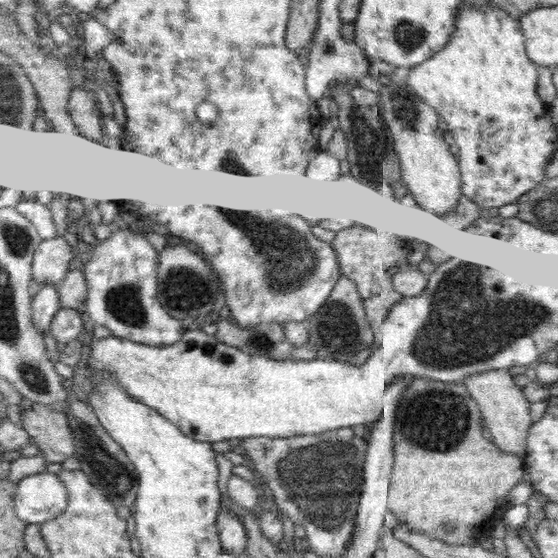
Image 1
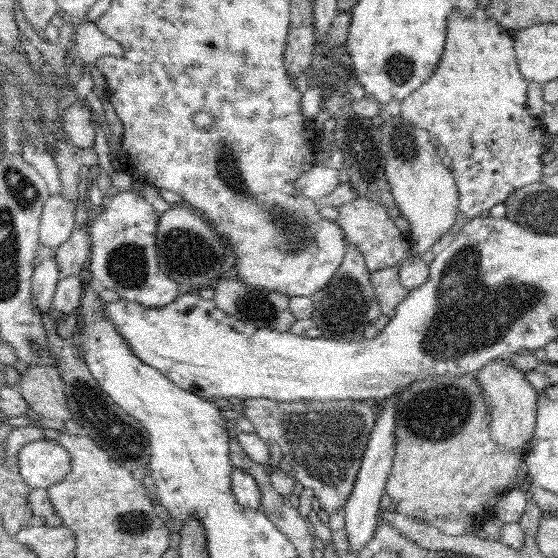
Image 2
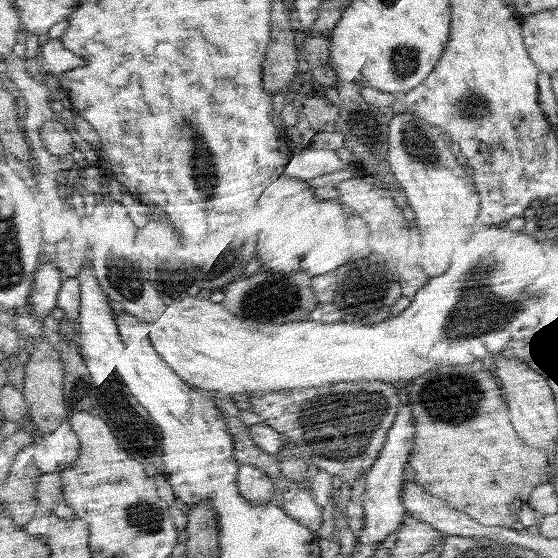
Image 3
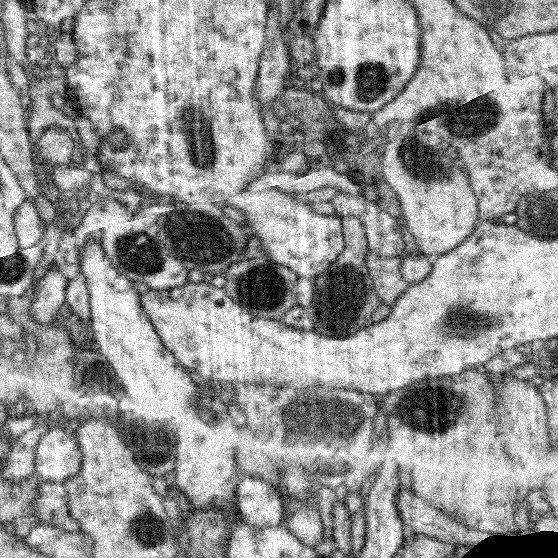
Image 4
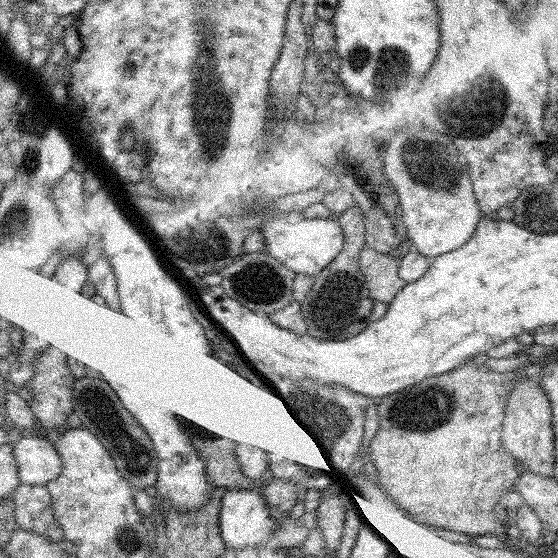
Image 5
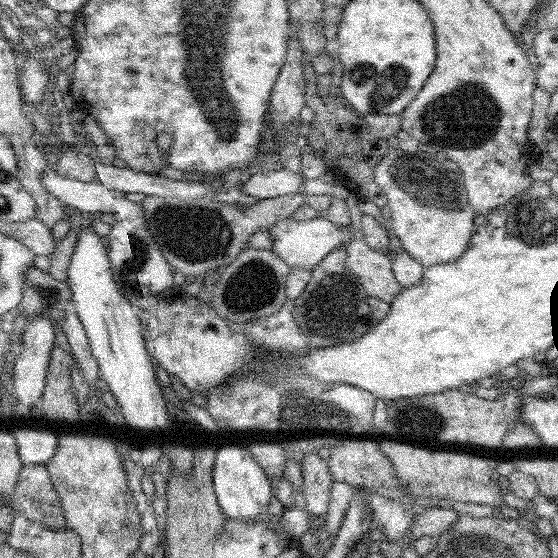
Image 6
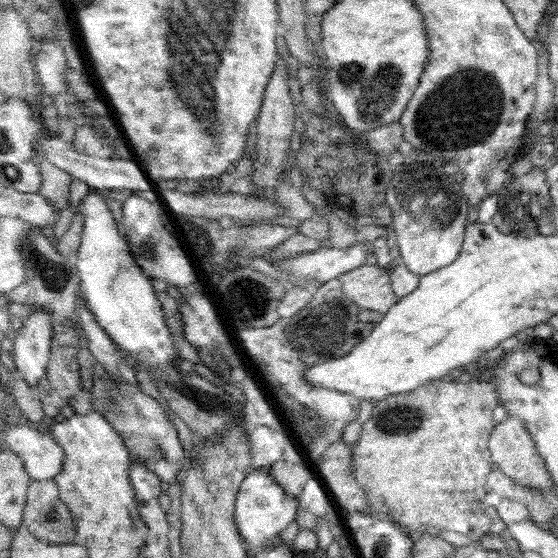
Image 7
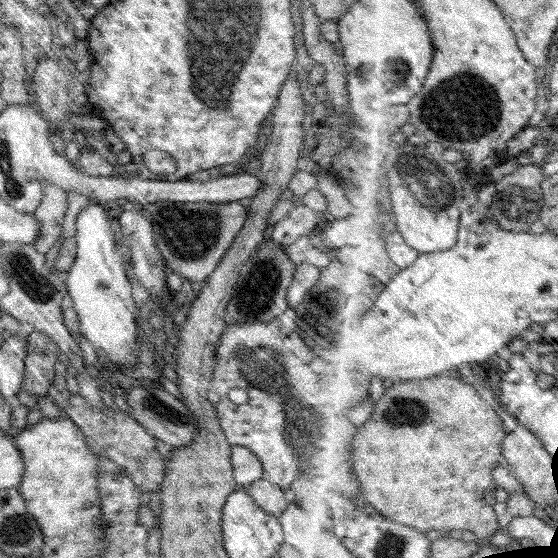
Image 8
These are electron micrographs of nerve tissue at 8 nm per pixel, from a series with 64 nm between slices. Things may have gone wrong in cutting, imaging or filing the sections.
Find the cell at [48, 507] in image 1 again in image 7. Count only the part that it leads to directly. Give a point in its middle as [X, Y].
[43, 458]

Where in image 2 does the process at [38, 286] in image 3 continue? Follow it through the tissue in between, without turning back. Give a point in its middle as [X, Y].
[47, 275]

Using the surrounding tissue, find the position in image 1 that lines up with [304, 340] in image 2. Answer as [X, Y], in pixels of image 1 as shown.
[299, 365]

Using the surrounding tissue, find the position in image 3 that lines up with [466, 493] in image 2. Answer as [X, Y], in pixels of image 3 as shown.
[500, 484]

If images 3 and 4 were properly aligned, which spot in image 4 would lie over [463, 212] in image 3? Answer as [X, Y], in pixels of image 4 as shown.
[458, 214]

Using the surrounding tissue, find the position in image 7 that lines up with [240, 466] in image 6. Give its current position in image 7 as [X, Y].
[262, 490]

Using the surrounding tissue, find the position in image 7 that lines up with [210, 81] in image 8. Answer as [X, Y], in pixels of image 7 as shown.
[188, 73]

